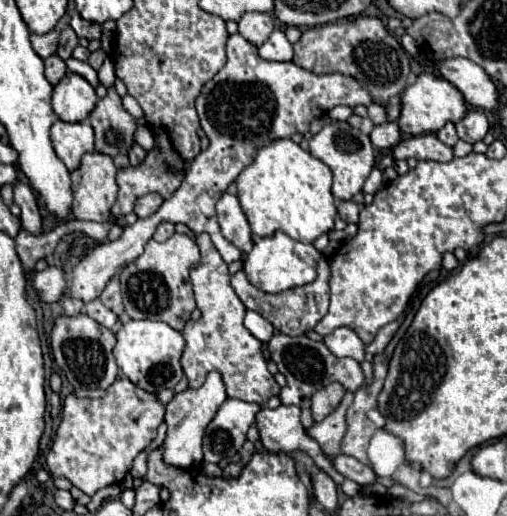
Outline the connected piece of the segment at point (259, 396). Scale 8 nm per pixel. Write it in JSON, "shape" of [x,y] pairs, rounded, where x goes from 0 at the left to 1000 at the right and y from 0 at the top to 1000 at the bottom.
{"shape":[[[391,452],[383,463],[394,479],[394,510],[375,521],[375,545],[383,552],[387,595],[398,614],[391,622],[371,622],[359,649],[367,657],[367,676],[359,684],[359,719],[371,731],[371,750],[394,750],[414,719],[430,719],[438,727],[446,766],[477,777],[525,785],[536,766],[552,762],[552,746],[533,727],[521,688],[517,665],[481,634],[485,595],[469,579],[465,564],[454,556],[450,514],[438,494],[426,486],[414,455]]]}

